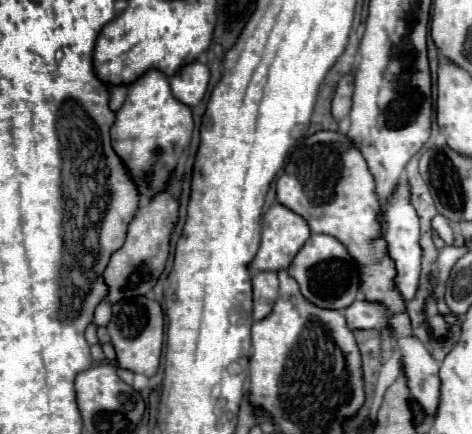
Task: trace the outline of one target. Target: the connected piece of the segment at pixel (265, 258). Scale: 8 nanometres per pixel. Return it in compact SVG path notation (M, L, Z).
M274 204L262 220L260 250L250 268L280 270L288 268L292 258L310 238L308 222L282 204Z

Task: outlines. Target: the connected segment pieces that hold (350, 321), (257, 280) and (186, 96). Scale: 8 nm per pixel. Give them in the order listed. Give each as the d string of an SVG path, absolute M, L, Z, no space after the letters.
M356 300L356 302L352 302L352 306L344 308L344 316L346 316L348 328L352 328L352 330L380 328L384 324L384 306Z
M258 272L252 276L254 288L254 320L262 320L270 314L278 298L278 274L276 272Z
M200 62L186 64L176 76L170 78L172 94L186 106L196 106L208 90L208 80L210 80L210 70L206 64Z

